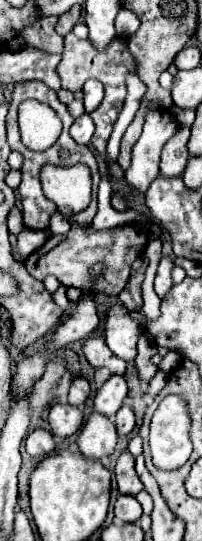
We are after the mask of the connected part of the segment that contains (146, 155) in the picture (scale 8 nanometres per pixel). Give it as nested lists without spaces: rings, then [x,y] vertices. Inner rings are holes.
[[[164,110],[164,112],[148,112],[142,136],[138,138],[138,142],[132,148],[132,166],[126,170],[126,180],[128,180],[130,186],[134,186],[140,192],[146,192],[150,182],[158,176],[158,162],[160,162],[162,146],[176,132],[176,128],[178,128],[178,122],[174,120],[174,116],[168,110]]]

